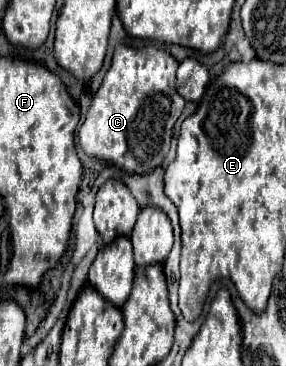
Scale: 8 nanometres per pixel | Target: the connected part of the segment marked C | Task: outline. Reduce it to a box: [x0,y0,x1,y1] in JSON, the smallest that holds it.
[78,44,186,174]

